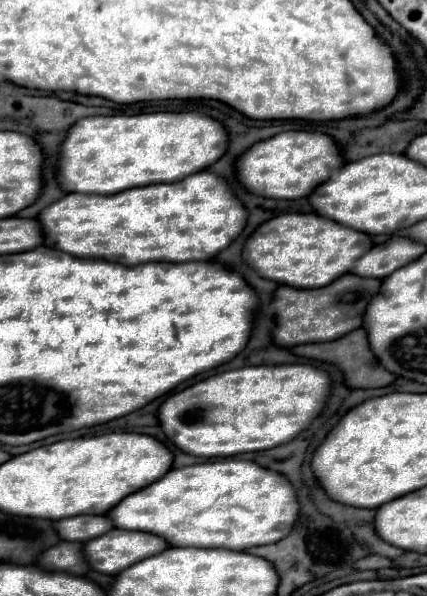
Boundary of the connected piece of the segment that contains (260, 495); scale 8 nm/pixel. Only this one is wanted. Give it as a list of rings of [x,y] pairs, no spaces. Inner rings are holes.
[[[235,457],[171,469],[169,475],[145,487],[143,491],[129,495],[129,499],[123,499],[109,513],[115,527],[155,533],[173,543],[173,547],[193,545],[193,547],[225,547],[237,551],[281,541],[291,533],[291,529],[299,521],[299,515],[301,515],[301,505],[297,489],[285,475],[273,469],[265,469],[255,461],[245,461]]]

